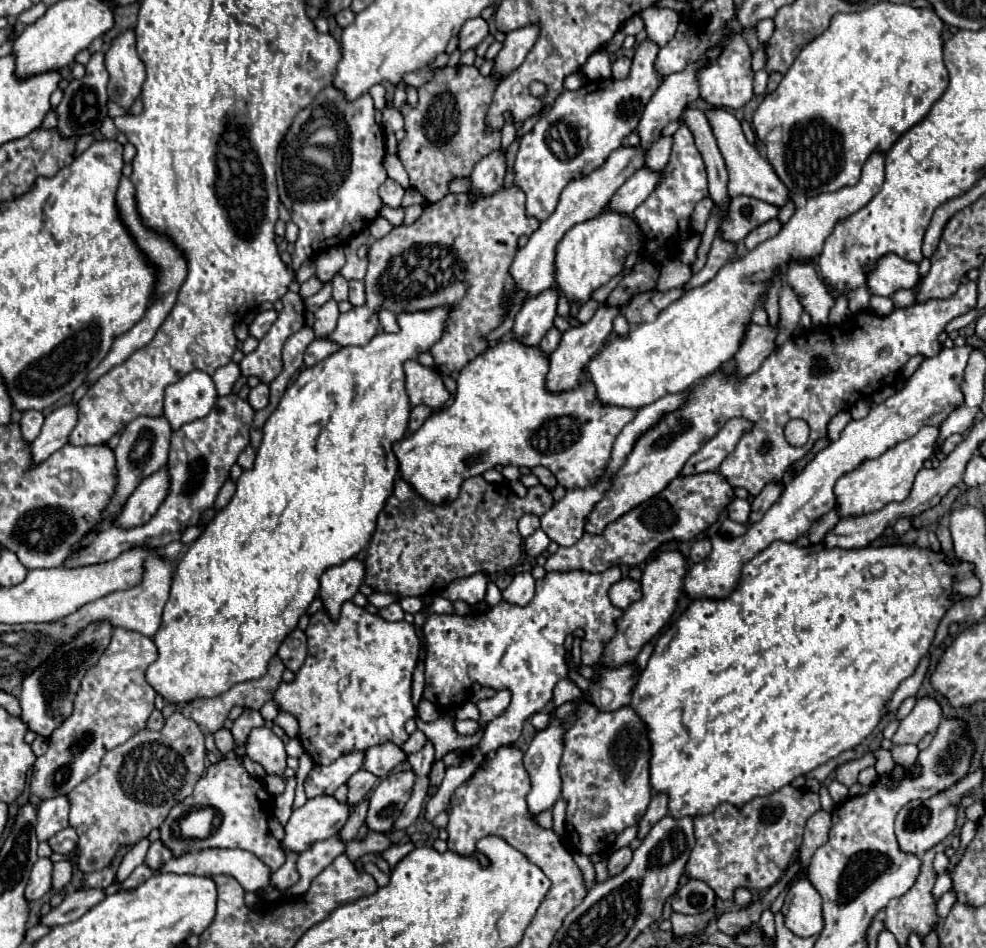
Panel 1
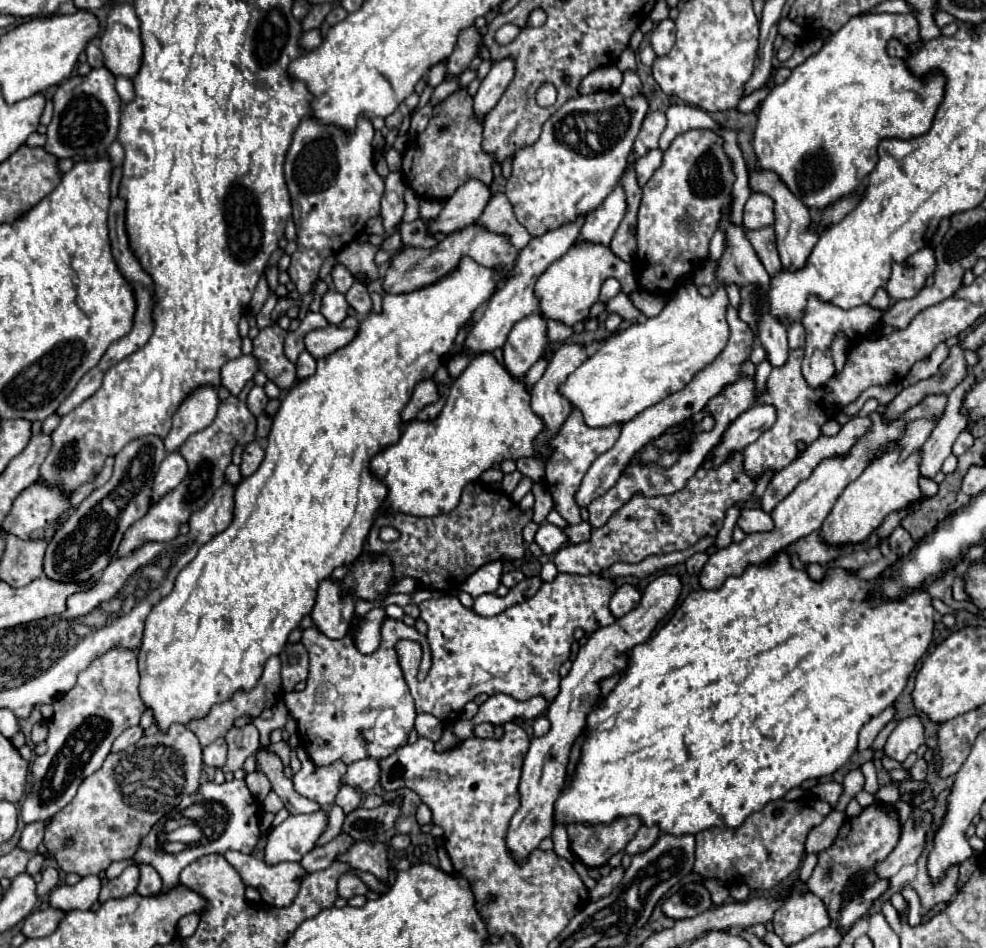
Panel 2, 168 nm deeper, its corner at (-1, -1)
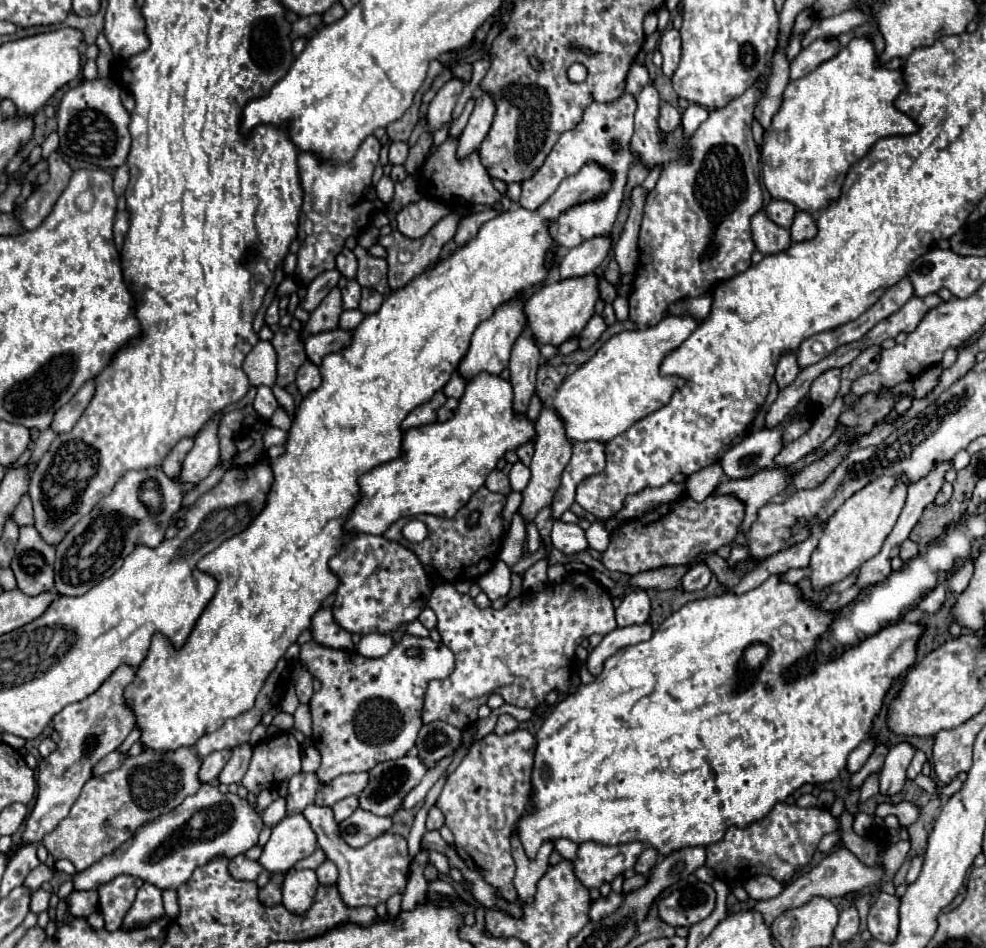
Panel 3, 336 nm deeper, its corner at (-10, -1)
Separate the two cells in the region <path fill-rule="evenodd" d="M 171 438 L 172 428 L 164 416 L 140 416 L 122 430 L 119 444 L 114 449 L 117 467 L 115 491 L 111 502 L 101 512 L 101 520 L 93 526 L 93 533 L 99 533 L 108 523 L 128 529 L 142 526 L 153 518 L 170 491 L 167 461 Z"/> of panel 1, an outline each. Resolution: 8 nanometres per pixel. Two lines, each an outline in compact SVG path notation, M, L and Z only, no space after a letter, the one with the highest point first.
M140 416L132 420L122 430L119 444L114 449L115 466L117 467L115 491L113 497L111 497L111 502L101 512L101 520L93 526L93 533L99 533L104 525L114 522L126 500L133 494L133 491L136 490L143 479L160 470L162 466L167 465L171 438L172 428L164 416L158 418Z
M168 465L147 476L129 496L121 512L115 517L113 526L133 528L148 522L159 509L170 491Z

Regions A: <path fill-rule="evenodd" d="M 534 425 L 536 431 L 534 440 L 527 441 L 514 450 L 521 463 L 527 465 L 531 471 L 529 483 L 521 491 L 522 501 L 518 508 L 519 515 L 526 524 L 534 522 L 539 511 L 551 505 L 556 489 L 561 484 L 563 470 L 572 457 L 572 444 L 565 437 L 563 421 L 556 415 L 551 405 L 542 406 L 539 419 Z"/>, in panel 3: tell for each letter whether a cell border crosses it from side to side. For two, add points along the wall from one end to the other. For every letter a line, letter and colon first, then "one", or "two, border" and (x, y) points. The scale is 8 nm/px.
A: two, border (534, 440), (532, 453), (528, 466)

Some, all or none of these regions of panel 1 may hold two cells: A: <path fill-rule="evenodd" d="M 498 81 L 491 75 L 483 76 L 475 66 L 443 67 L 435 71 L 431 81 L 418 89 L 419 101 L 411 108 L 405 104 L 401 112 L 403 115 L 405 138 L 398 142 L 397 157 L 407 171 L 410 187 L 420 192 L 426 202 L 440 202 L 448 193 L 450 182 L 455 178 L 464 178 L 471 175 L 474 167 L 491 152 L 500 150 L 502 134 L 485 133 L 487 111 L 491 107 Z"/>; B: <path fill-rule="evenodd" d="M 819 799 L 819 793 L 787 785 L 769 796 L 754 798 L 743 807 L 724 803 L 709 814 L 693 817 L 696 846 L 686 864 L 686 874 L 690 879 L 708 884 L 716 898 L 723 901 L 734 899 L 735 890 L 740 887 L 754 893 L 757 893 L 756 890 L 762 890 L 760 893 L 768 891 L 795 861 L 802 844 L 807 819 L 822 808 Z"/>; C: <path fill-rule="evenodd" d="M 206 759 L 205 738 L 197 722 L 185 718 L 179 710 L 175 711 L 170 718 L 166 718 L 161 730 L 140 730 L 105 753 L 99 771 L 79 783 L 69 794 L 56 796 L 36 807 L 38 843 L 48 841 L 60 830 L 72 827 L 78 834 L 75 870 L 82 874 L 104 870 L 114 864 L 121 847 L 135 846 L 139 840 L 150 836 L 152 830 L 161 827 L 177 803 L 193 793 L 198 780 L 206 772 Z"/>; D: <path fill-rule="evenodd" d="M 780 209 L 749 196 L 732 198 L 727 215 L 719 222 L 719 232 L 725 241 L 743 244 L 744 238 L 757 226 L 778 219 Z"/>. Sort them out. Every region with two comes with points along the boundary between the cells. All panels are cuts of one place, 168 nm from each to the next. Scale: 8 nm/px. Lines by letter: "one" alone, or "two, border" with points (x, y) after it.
A: one
B: one
C: two, border (66, 794), (68, 810), (69, 826)
D: one

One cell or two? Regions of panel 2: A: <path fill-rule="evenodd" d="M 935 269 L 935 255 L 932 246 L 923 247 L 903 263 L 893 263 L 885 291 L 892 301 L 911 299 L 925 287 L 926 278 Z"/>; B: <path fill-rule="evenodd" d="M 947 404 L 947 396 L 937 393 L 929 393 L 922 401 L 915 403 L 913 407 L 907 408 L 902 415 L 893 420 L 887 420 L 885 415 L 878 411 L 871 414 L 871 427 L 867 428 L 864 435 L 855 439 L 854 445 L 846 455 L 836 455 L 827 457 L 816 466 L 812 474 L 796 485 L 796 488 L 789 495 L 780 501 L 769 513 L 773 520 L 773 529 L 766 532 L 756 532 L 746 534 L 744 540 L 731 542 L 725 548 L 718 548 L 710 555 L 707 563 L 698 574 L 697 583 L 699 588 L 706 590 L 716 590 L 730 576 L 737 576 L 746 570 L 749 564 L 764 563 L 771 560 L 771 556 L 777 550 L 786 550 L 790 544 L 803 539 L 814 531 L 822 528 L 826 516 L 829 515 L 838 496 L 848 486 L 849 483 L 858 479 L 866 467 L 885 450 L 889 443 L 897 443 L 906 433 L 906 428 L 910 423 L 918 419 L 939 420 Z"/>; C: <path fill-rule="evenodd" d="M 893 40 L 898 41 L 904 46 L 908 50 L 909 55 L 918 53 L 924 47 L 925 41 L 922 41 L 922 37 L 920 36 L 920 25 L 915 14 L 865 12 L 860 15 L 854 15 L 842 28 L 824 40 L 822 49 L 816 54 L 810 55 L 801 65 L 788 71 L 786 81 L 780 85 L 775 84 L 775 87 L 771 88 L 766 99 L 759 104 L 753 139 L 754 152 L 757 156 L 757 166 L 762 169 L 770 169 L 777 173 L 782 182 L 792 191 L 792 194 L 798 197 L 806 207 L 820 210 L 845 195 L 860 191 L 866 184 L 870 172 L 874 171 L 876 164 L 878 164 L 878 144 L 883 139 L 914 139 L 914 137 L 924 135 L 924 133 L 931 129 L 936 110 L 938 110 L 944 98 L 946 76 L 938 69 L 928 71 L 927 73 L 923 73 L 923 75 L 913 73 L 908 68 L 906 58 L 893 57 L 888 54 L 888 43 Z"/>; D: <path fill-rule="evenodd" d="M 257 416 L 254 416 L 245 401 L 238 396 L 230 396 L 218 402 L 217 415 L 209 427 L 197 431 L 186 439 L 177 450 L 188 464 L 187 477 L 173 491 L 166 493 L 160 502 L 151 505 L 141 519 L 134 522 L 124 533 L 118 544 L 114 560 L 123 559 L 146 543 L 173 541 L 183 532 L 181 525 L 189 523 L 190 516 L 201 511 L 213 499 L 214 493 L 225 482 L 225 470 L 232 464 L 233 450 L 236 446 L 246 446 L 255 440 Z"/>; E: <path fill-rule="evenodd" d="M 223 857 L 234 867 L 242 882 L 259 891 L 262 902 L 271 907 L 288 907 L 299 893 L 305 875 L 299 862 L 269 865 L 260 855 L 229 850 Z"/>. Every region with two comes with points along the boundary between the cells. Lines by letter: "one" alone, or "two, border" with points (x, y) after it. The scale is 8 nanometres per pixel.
A: one
B: one
C: one
D: one
E: one

